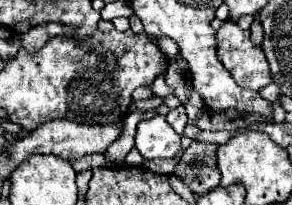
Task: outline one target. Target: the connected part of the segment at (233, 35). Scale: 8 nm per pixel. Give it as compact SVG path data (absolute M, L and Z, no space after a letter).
M225 21L217 31L217 59L231 73L235 83L243 89L259 91L271 83L269 63L249 39L249 31L239 29L237 23Z

